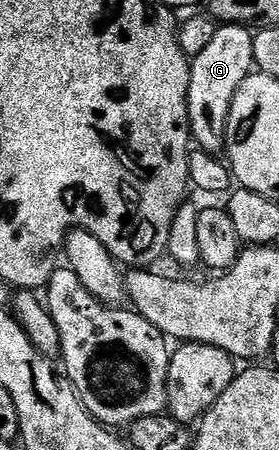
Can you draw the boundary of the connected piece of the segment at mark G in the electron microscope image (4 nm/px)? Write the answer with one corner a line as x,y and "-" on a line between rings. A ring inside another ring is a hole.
241,24
219,25
208,48
204,48
204,52
191,61
188,88
190,133
193,141
209,154
221,155
225,151
228,112
232,108
232,100
240,84
244,84
254,69
254,34

